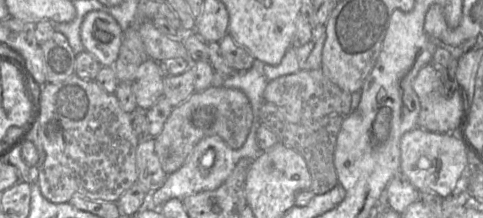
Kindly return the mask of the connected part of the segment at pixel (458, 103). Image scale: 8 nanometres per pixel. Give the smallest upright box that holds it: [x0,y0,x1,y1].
[411,64,467,133]

